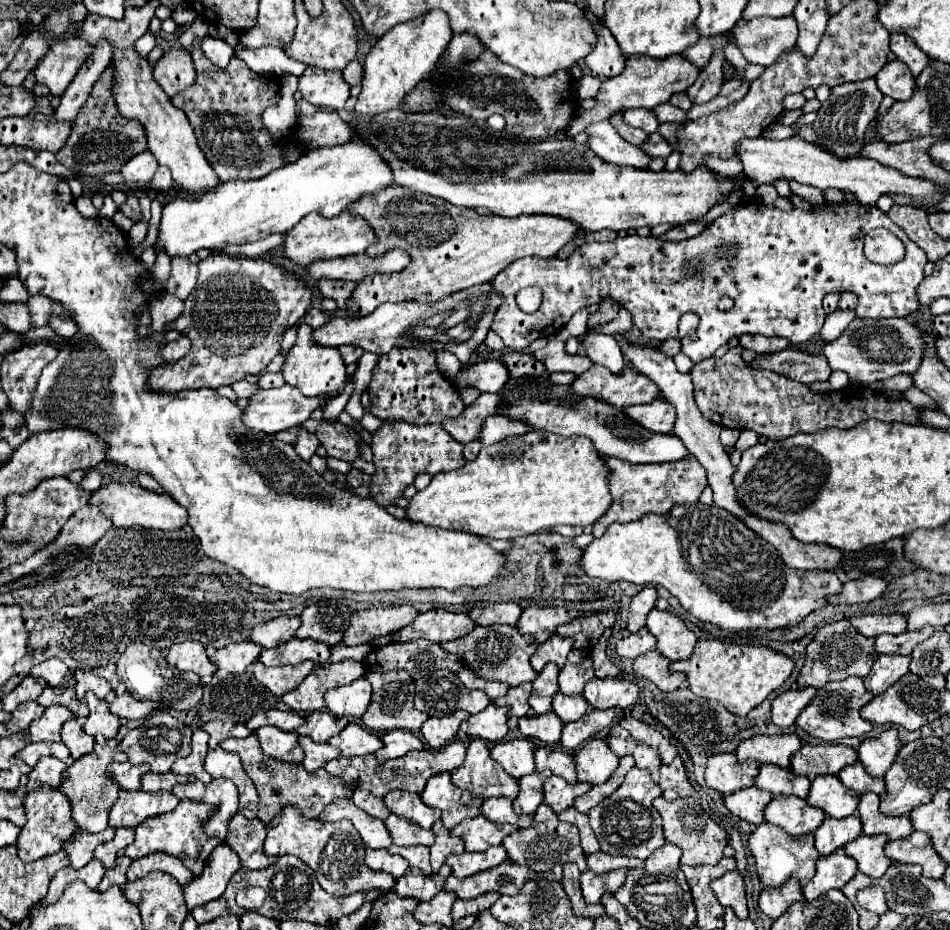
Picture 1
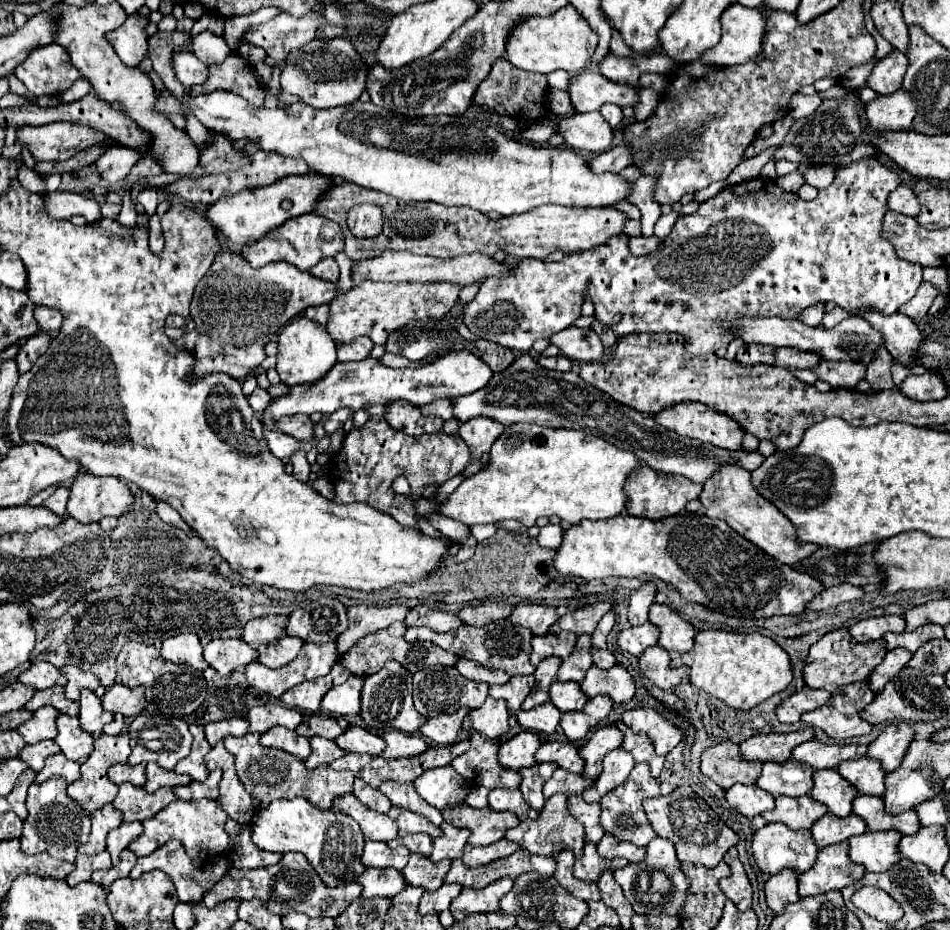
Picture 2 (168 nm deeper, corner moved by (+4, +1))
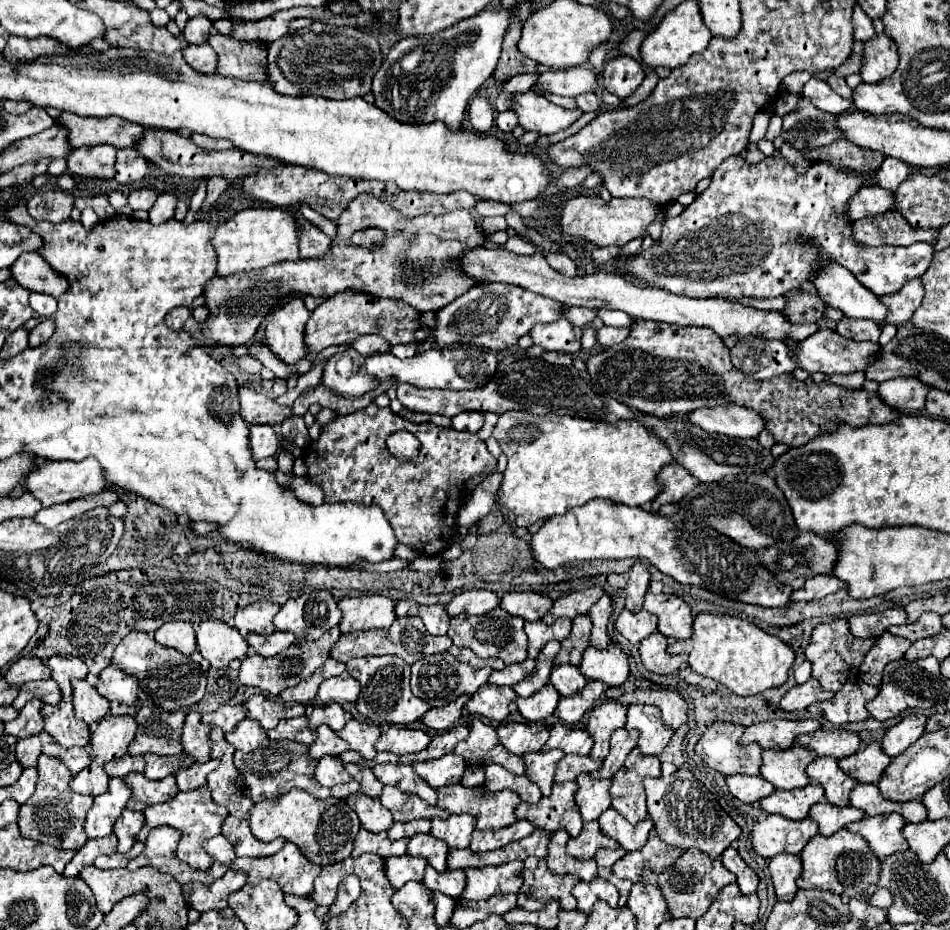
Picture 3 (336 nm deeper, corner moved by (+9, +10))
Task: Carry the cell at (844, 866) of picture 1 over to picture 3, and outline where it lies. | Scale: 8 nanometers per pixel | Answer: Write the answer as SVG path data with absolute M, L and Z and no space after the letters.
M846 828L838 830L832 836L816 834L800 852L800 860L802 860L802 874L796 880L798 888L830 890L842 896L844 900L866 894L866 890L878 880L880 870L880 860L872 856L868 844L860 836L848 832Z

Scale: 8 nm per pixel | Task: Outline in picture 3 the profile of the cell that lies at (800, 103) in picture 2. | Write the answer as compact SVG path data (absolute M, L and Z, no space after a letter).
M810 80L804 86L802 94L808 96L814 102L814 106L818 106L820 110L826 110L826 112L832 112L832 114L842 114L852 104L850 100L840 98L824 80Z

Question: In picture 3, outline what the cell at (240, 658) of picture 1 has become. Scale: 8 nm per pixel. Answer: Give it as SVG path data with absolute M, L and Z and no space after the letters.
M204 620L196 634L200 654L214 666L226 668L230 660L244 658L248 644L236 628L220 620Z

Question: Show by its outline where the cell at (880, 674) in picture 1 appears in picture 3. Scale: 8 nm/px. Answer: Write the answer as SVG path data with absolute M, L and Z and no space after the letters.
M884 632L876 640L872 650L866 654L866 658L860 666L860 678L870 686L880 686L884 666L892 660L900 660L908 648L910 648L910 642L906 638Z

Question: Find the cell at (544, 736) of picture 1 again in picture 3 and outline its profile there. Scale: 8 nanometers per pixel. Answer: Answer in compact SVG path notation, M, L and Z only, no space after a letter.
M546 684L534 696L518 698L516 704L518 704L520 714L528 722L538 722L538 720L544 720L550 714L554 714L554 710L558 706L558 700L560 700L560 694L556 692L556 688L552 684Z

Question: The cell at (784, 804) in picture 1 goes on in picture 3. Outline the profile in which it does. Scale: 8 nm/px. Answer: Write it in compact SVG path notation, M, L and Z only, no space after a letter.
M808 784L798 790L776 790L774 794L760 800L760 806L768 814L780 814L790 820L800 820L808 816L812 804L824 798L824 788L820 784Z

